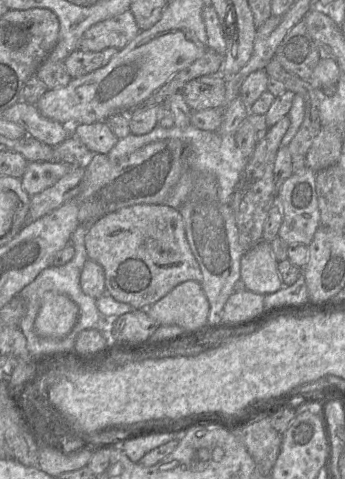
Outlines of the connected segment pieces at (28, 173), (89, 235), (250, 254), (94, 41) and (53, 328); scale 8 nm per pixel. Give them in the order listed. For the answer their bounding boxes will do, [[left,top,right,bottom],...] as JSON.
[[20,161,72,196],[85,204,202,309],[240,240,284,295],[78,9,140,52],[34,291,79,339]]

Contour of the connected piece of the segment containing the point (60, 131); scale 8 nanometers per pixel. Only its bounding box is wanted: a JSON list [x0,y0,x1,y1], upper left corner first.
[1,102,72,147]

